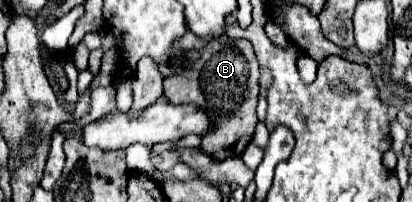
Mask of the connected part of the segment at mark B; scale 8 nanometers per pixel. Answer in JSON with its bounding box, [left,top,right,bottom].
[165,38,259,160]

